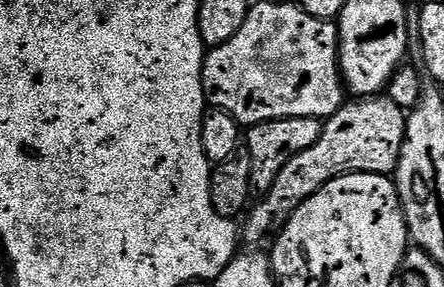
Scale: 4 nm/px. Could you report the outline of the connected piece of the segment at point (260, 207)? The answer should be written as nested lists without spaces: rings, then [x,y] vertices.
[[[361,97],[356,101],[346,102],[330,119],[324,120],[319,141],[315,141],[311,149],[303,149],[303,153],[291,157],[291,161],[287,161],[287,165],[279,169],[279,177],[275,177],[269,190],[260,196],[261,203],[252,204],[251,210],[244,216],[244,219],[246,218],[245,227],[243,223],[244,242],[246,239],[253,249],[260,248],[257,247],[260,243],[268,244],[281,232],[281,228],[287,225],[287,221],[303,201],[307,201],[316,191],[323,189],[327,181],[338,179],[340,175],[371,173],[392,176],[397,170],[397,162],[401,160],[401,151],[405,148],[406,118],[407,113],[399,109],[399,105],[395,105],[395,101],[391,101],[388,97]]]

